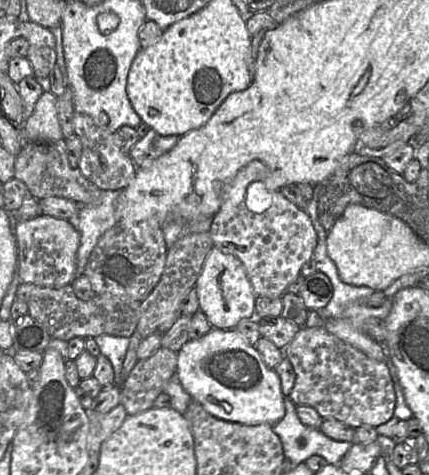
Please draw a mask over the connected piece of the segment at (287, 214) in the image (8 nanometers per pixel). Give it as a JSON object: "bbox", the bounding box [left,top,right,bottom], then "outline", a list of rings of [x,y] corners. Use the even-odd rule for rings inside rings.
{"bbox":[209,160,317,298],"outline":[[[255,160],[239,170],[238,175],[223,193],[223,202],[219,211],[213,216],[209,234],[214,246],[223,253],[237,257],[244,265],[247,276],[257,296],[280,298],[288,285],[299,275],[302,266],[313,256],[317,245],[317,234],[307,213],[286,199],[280,190],[272,192],[271,204],[262,213],[250,211],[246,205],[247,187],[255,181],[264,181],[268,176],[267,166]]]}

